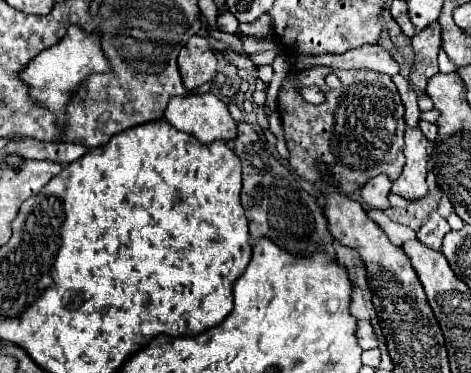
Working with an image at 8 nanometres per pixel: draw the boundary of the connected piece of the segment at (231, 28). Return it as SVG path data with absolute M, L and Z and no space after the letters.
M224 12L224 14L220 14L220 16L218 16L216 28L218 28L218 30L222 30L222 32L228 32L228 34L236 34L236 32L238 32L238 20L234 18L234 14Z

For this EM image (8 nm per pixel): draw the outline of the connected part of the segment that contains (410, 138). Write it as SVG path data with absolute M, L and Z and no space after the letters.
M406 128L404 134L404 156L406 164L400 178L392 184L392 192L406 200L420 200L428 194L428 140L420 128Z

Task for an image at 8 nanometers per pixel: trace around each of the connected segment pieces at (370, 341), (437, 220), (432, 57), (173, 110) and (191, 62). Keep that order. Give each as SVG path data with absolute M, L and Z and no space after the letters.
M358 320L358 326L356 326L356 338L358 338L358 344L360 344L362 350L370 350L370 348L376 348L376 346L378 346L374 328L370 326L368 320Z
M434 210L430 214L430 218L426 220L426 224L416 232L416 238L426 244L432 250L440 250L442 246L442 238L450 232L450 224L438 214L438 210Z
M434 22L432 26L424 28L422 32L412 36L412 50L414 50L414 64L410 70L410 82L420 94L418 106L420 110L432 110L432 100L426 92L426 82L430 76L438 72L438 52L440 52L440 26Z
M190 94L186 98L172 98L164 120L176 130L194 134L198 142L212 144L216 140L230 142L236 138L236 122L232 120L224 100L214 94Z
M192 36L190 42L178 54L178 68L188 92L210 82L216 74L216 56L210 44L202 36Z

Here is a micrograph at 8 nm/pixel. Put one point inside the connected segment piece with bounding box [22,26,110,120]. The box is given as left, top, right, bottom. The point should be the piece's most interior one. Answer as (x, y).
(53, 74)

